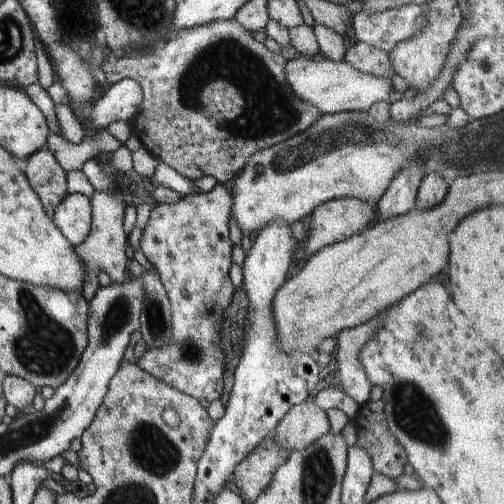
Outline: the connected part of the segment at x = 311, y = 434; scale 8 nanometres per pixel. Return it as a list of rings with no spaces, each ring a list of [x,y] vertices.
[[[312,400],[297,404],[276,426],[274,442],[286,450],[304,450],[315,440],[326,436],[330,431],[330,422],[326,412],[316,408]]]

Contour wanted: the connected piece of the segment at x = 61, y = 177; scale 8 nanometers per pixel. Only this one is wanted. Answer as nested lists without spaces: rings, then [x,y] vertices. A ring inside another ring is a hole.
[[[47,148],[36,151],[26,159],[26,171],[23,173],[40,199],[44,212],[54,222],[54,210],[70,193],[67,174],[56,156]]]

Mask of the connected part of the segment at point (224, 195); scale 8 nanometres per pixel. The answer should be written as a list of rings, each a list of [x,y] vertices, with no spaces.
[[[216,183],[214,189],[206,194],[190,194],[174,204],[155,203],[148,222],[143,229],[140,249],[160,275],[160,282],[166,289],[171,304],[171,323],[173,341],[164,348],[147,350],[137,365],[152,374],[156,380],[166,382],[176,390],[196,399],[213,402],[221,397],[224,386],[224,352],[220,348],[219,327],[224,322],[224,312],[232,302],[235,292],[228,269],[232,262],[232,242],[228,224],[232,214],[232,194],[226,185]]]

